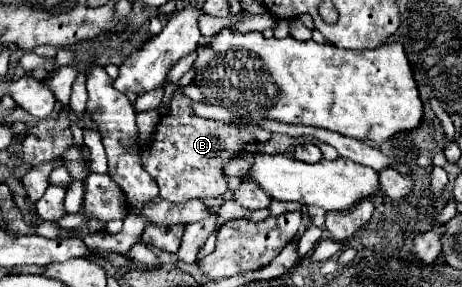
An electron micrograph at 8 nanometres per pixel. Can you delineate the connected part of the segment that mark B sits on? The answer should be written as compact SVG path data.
M176 89L166 115L158 121L154 135L146 147L138 149L142 167L154 177L160 185L158 199L170 203L184 203L188 199L206 199L206 197L222 197L228 189L228 179L224 175L224 167L240 157L246 145L258 143L252 131L224 123L202 119L194 113L192 101Z

